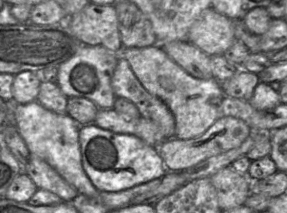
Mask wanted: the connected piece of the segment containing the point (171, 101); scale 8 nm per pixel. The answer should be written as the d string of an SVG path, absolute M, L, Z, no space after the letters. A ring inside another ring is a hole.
M155 44L144 48L123 48L120 52L142 86L161 99L175 118L175 137L193 139L204 134L221 116L221 103L225 97L220 82L215 78L202 80L188 74L166 52Z

